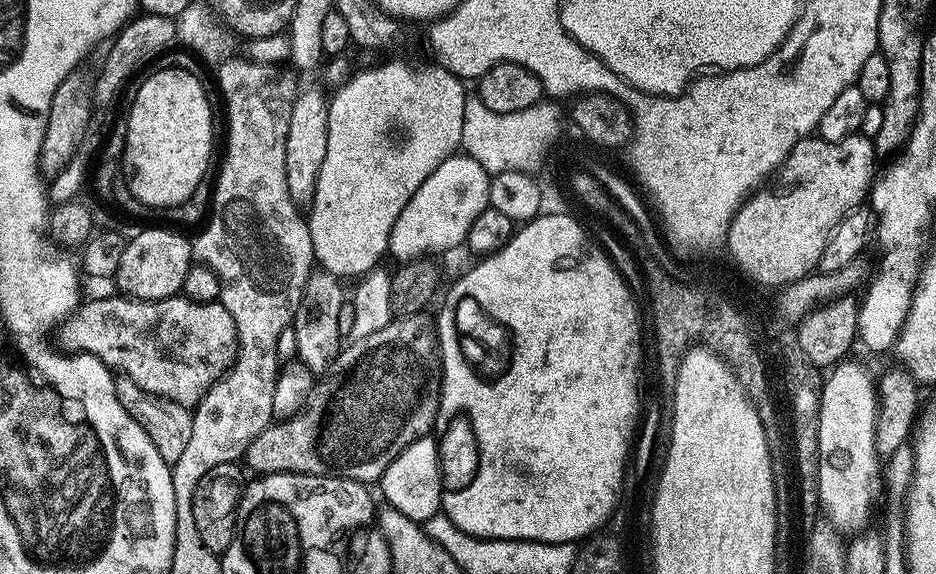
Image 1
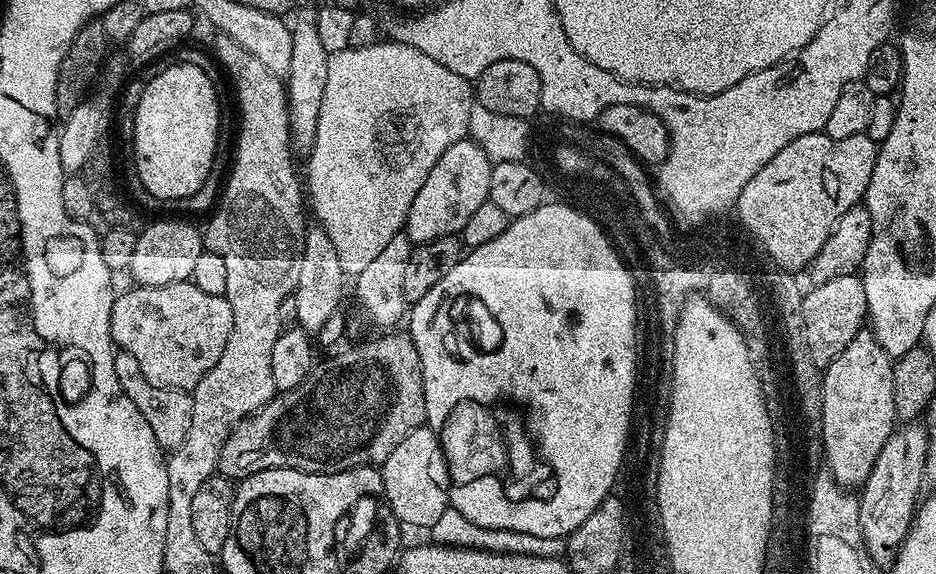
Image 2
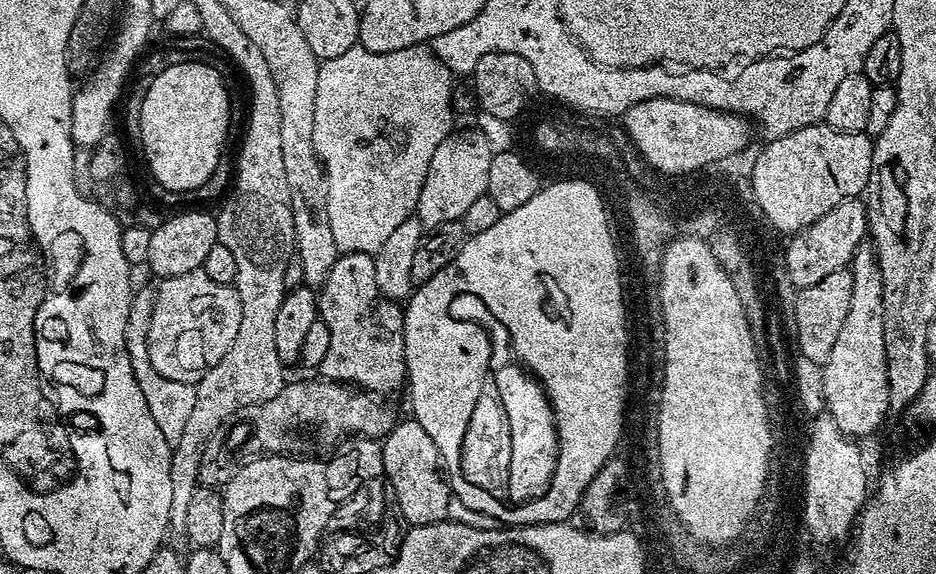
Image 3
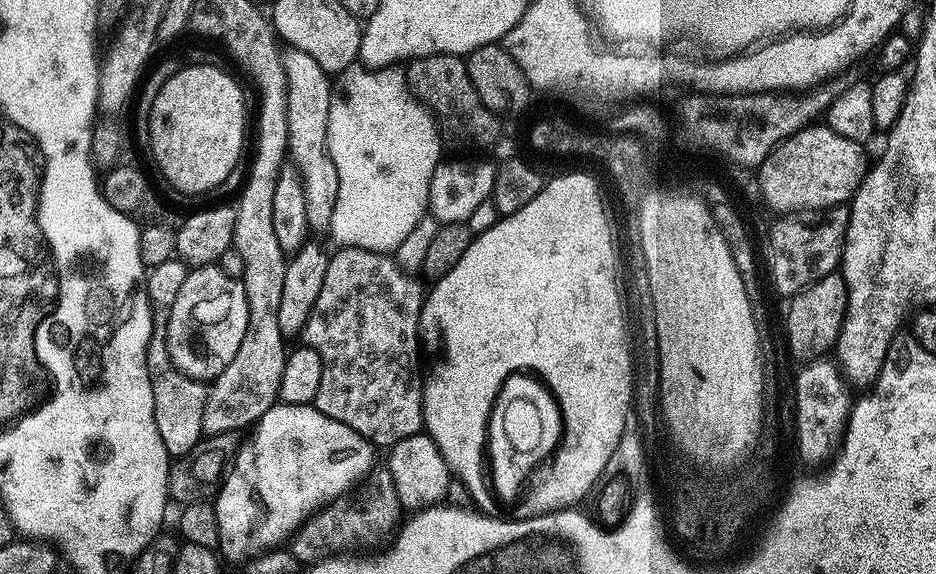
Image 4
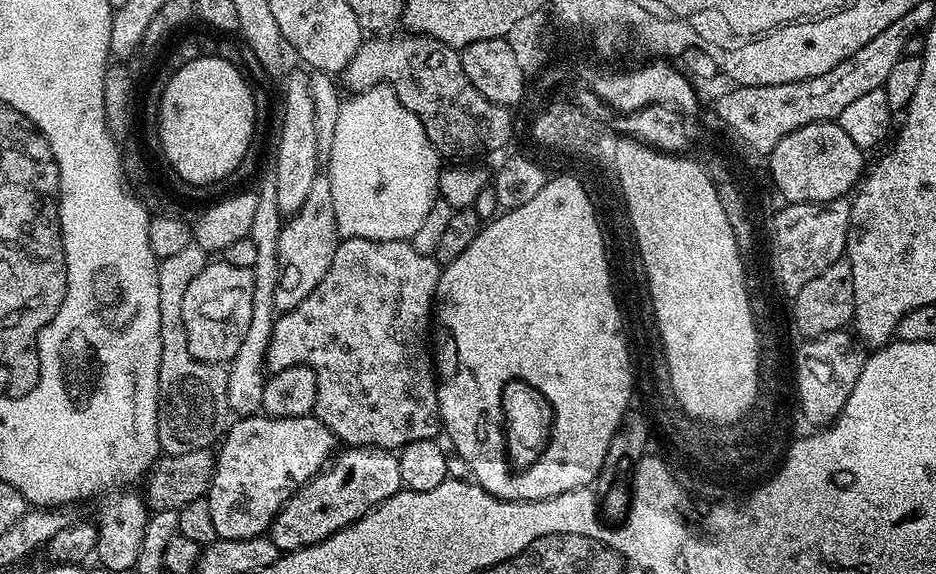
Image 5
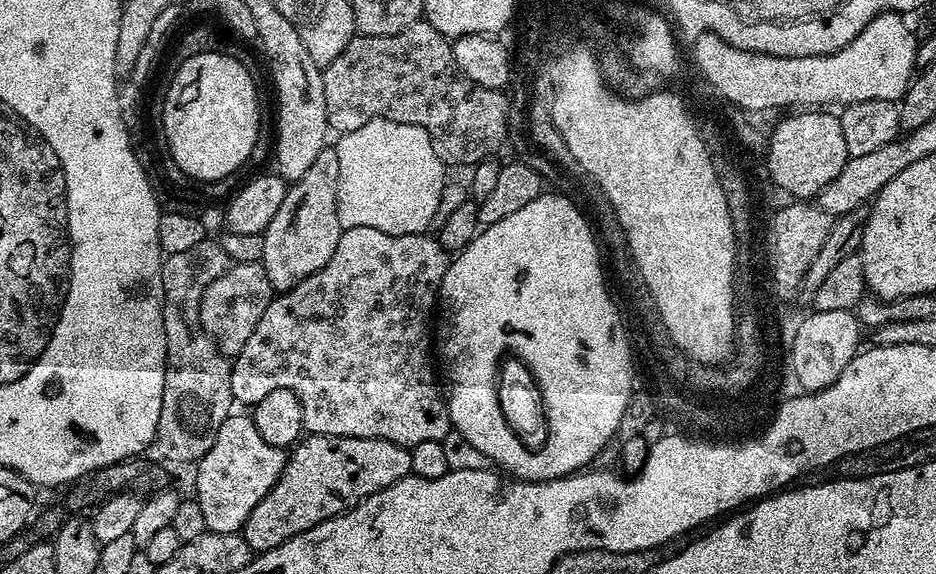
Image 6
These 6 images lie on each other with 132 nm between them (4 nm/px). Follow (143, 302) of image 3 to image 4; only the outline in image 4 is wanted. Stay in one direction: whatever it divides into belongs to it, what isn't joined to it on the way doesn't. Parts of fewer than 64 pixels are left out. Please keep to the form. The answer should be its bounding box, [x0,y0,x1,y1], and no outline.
[146,258,209,458]

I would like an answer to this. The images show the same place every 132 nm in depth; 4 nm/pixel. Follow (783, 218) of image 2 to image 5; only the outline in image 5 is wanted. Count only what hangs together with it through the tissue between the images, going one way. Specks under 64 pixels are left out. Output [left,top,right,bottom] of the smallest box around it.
[767,122,866,201]

